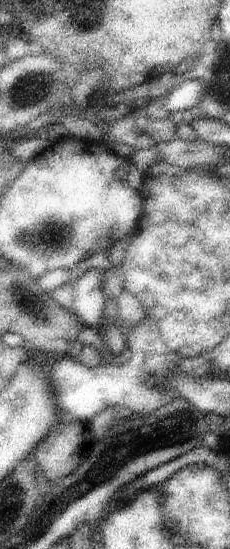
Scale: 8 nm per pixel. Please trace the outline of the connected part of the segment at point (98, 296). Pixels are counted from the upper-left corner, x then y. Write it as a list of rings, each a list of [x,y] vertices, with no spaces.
[[[97,268],[86,270],[74,284],[75,310],[80,322],[91,329],[102,329],[104,321],[104,305],[106,302],[103,284],[104,271]]]

